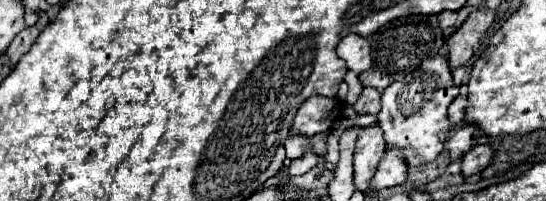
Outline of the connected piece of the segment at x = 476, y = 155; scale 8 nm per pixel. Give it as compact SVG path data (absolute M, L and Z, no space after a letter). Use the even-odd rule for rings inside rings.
M473 146L463 158L461 158L461 174L463 176L471 176L481 172L493 158L493 150L489 146Z

